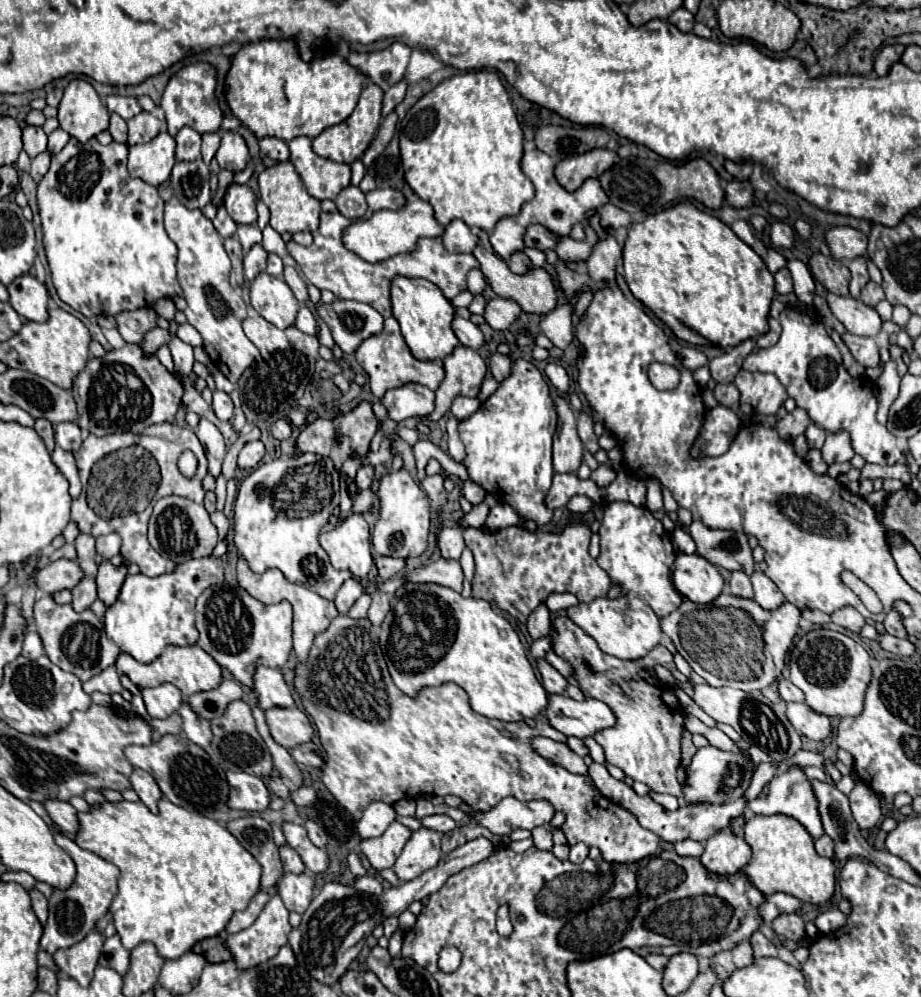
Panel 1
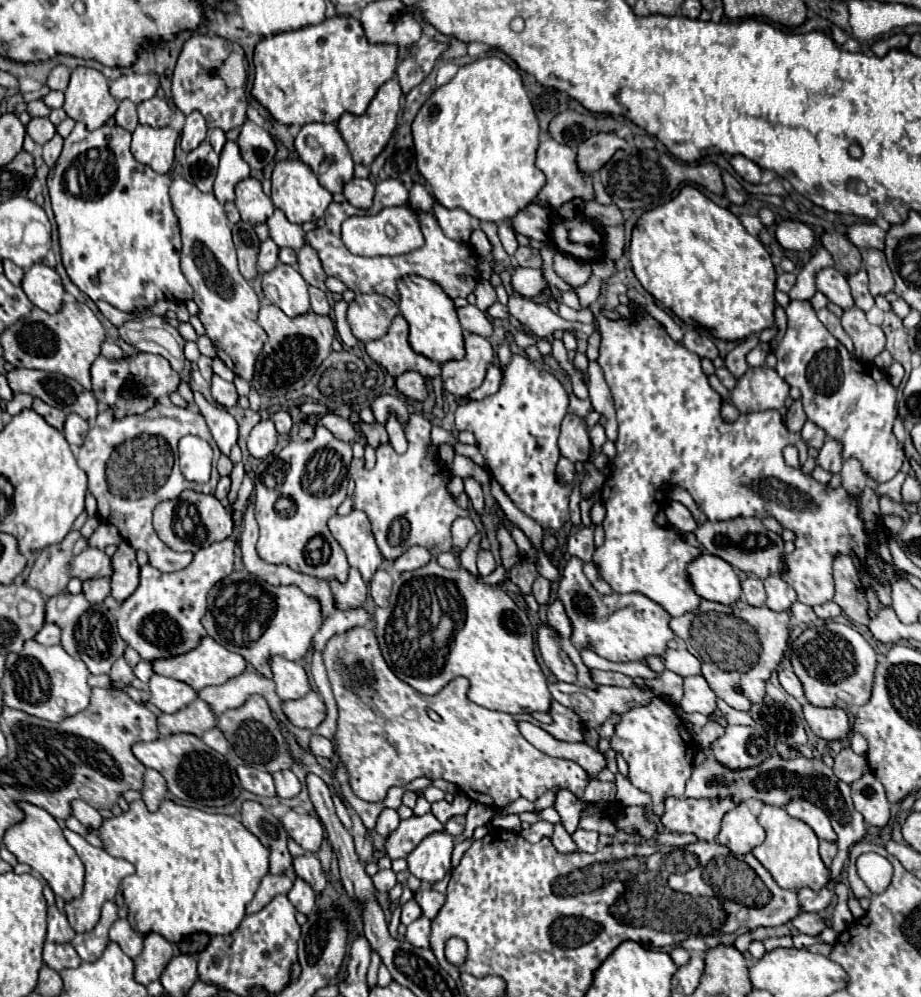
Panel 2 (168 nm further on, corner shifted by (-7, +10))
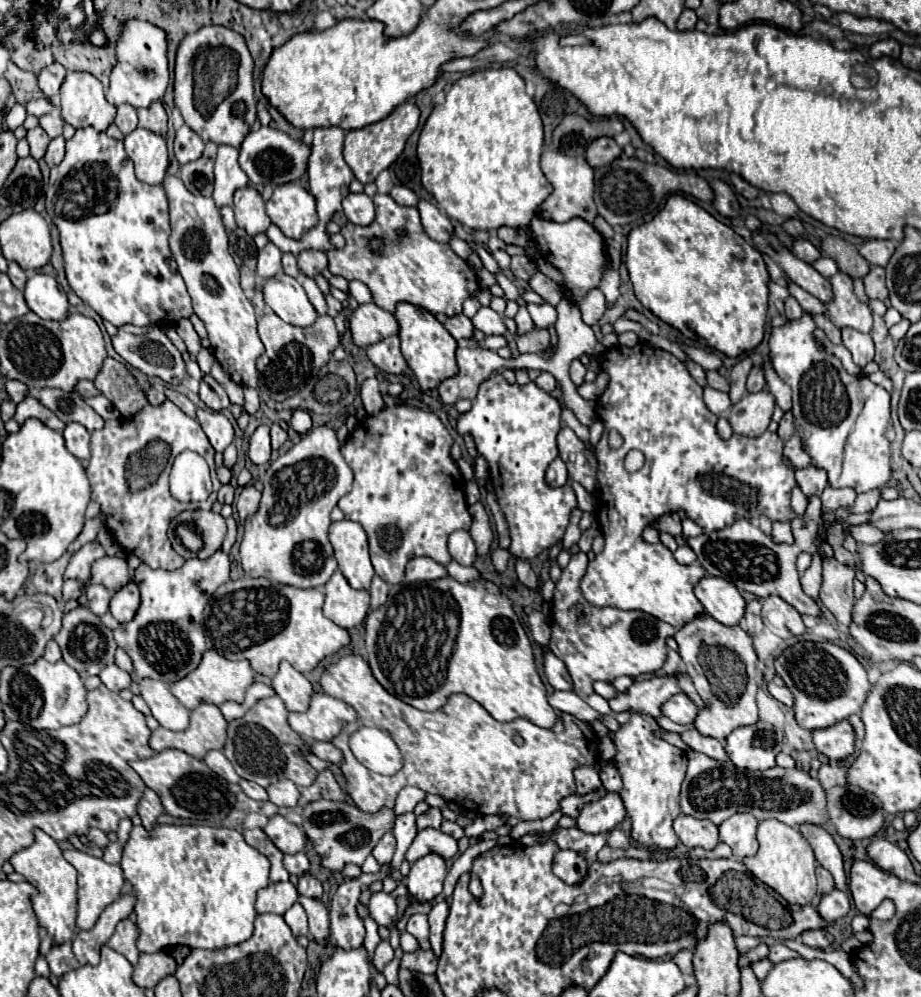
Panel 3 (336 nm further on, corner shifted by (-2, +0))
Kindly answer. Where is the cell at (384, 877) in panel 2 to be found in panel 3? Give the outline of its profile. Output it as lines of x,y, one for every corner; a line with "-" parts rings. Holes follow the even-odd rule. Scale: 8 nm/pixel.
378,891
370,897
368,901
368,909
370,909
370,915
372,919
378,923
378,925
390,925
396,917
396,901
392,895
384,893
384,891

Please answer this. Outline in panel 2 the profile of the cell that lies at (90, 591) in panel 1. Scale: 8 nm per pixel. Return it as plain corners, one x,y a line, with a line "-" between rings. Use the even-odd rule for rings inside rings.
107,577
83,581
83,595
87,597
89,603
101,603
109,595
109,591
111,591
111,583

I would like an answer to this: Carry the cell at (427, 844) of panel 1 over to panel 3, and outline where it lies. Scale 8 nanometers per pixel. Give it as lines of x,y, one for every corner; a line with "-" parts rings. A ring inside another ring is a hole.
428,853
412,863
408,873
408,891
418,901
434,899
442,893
442,881
446,877
446,863
440,855

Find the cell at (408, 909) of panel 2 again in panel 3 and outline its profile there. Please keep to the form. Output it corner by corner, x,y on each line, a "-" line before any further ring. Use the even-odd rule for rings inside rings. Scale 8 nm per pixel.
420,913
412,915
406,923
406,931
412,933
418,939
420,947
424,947
424,949
428,947
428,921
426,921
426,915
420,915

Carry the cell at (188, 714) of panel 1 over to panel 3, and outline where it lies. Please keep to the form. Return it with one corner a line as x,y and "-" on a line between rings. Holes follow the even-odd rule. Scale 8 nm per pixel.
208,751
206,757
204,757
204,763
206,763
214,773
218,773
220,777
224,777
228,783
238,783
238,781
240,781
240,777
236,775
232,763
224,757
222,751

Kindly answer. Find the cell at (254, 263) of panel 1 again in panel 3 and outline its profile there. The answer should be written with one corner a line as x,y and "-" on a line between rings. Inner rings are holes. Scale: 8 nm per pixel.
268,243
268,245
258,253
258,275
264,277
264,279
268,279
268,277
280,273
280,271
282,271
280,259
282,259
282,251
280,251
276,245

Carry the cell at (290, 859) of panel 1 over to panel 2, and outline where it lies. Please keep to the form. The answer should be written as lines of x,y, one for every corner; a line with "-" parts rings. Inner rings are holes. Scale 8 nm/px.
301,855
301,857
295,857
293,859
293,867
295,867
295,873
299,879
303,879
313,891
317,897
321,897
321,891
325,889
325,875
321,871
321,865
319,865
319,859
315,855

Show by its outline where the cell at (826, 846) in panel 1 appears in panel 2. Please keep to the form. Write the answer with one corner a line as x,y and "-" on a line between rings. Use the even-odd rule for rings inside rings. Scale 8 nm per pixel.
821,841
819,843
819,853
821,853
823,863
829,867
831,861
833,861
833,857
837,855
837,845
835,843
829,843
829,841

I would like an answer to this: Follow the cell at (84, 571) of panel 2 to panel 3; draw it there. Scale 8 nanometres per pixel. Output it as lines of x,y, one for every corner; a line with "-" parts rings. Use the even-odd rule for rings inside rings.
102,557
98,559
98,563
94,563
92,567
92,577
90,583
98,583
104,585
108,591
116,593
122,585
126,585
130,581
130,573
128,573
128,565
126,559
120,557

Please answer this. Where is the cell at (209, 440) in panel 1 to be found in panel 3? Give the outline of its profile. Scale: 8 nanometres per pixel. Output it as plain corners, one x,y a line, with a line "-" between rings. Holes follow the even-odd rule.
198,409
198,423
202,425
206,437
210,439
210,445
218,453
224,453
224,449
234,441
232,423
222,413
218,413
218,411

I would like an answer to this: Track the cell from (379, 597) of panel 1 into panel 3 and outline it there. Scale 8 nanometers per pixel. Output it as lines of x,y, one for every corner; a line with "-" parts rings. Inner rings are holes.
374,575
372,587
370,587
370,607
378,609
380,605
384,605
386,603
386,595
388,595
388,583
382,581
378,575

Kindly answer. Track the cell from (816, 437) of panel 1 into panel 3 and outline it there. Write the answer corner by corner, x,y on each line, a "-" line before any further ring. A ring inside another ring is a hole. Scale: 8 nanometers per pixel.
794,433
786,445
784,445
784,455
790,459
790,465
794,469
798,467
808,467
810,465
810,455
806,455
804,447
802,447
802,439
798,439
798,435

